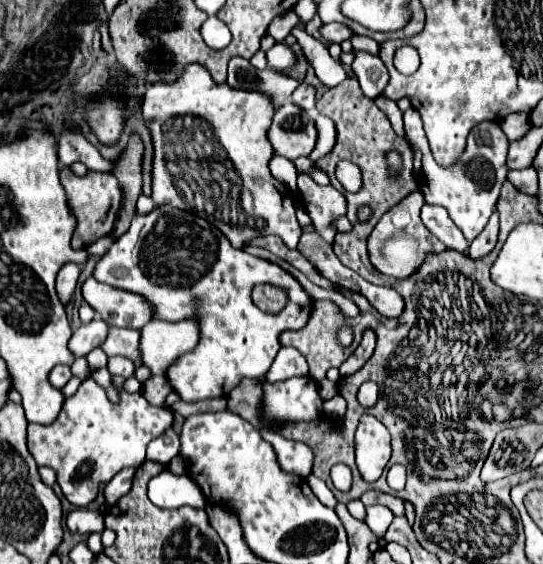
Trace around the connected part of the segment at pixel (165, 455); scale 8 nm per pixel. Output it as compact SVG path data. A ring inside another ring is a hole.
M168 429L168 431L164 431L164 435L160 435L158 439L154 439L148 445L146 459L160 463L160 465L168 465L176 457L178 449L180 449L180 439L172 429Z

